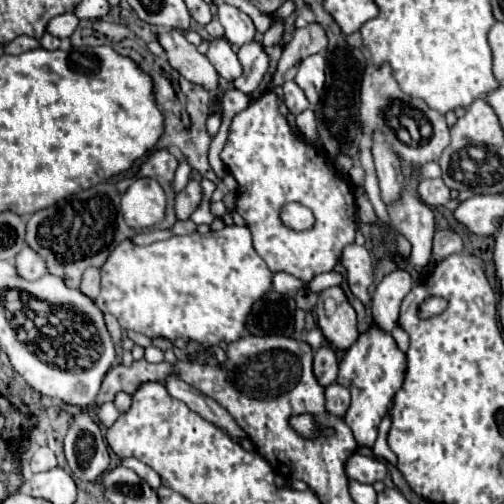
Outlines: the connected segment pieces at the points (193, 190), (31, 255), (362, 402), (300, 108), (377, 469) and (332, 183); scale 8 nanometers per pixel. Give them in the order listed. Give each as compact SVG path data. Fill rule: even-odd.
M191 179L189 185L181 193L177 193L177 197L175 197L175 213L177 213L177 219L181 219L181 221L183 219L189 219L189 215L199 207L201 199L203 199L203 191L201 191L199 181Z
M25 247L15 257L15 267L17 267L17 273L29 281L35 281L47 273L45 271L45 259L41 259L41 255L37 255L37 251L33 251L31 247Z
M371 325L367 331L363 331L359 339L345 351L345 357L339 363L337 383L349 387L351 391L351 407L345 415L345 423L351 427L359 445L373 447L379 423L385 417L393 395L401 389L405 367L405 353L397 347L391 333L385 333L377 325Z
M289 81L283 85L283 99L291 115L299 115L309 107L309 101L305 99L303 91L297 87L295 81Z
M359 453L349 457L345 471L347 471L349 479L355 479L355 481L367 483L367 485L373 485L375 481L383 481L385 475L387 475L385 463L381 463L373 457L363 457Z
M265 91L259 99L253 99L245 111L233 117L227 143L221 151L221 161L225 163L227 171L237 179L237 213L247 221L253 235L255 251L265 259L267 267L273 273L285 271L301 281L311 281L315 275L331 271L339 261L341 249L355 241L355 229L359 221L349 183L337 173L331 173L325 155L321 155L313 145L309 145L299 133L295 133L287 125L285 117L281 117L277 111L277 95L273 91ZM289 201L297 201L315 213L317 221L313 229L297 233L281 223L279 211Z

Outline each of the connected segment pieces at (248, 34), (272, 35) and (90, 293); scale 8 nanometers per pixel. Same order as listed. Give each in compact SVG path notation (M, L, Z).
M227 3L219 5L219 21L225 27L225 39L231 45L245 45L255 37L255 25L253 21L239 11L237 7L231 7Z
M273 23L265 35L263 35L263 43L265 45L275 45L275 43L283 43L283 23Z
M87 267L87 271L83 273L81 291L91 299L95 299L99 295L99 269L97 267Z

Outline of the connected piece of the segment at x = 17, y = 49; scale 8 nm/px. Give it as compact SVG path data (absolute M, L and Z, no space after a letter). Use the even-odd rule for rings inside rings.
M17 37L17 39L13 39L11 43L5 45L5 53L19 55L19 53L25 53L25 51L31 51L31 49L37 49L37 47L39 47L37 39L33 39L33 37Z

